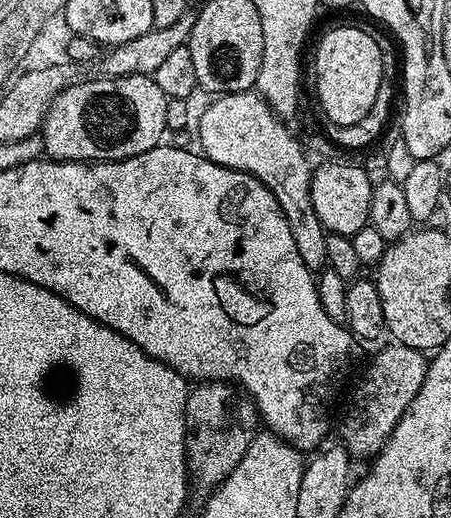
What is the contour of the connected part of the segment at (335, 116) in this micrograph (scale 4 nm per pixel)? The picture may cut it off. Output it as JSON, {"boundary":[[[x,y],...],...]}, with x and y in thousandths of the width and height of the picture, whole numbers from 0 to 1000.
{"boundary":[[[738,52],[703,83],[703,108],[694,114],[694,137],[703,143],[703,191],[712,197],[710,220],[732,232],[743,245],[787,241],[814,226],[814,210],[831,203],[831,180],[849,156],[849,102],[840,102],[836,68],[816,68],[800,52]]]}

